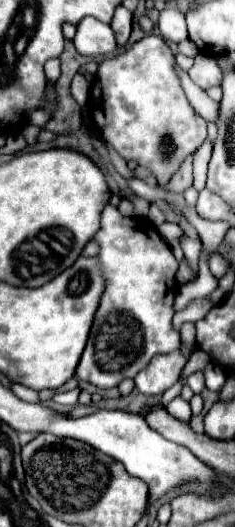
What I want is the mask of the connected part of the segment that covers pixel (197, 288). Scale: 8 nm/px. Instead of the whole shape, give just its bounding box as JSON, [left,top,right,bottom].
[173,252,217,312]

